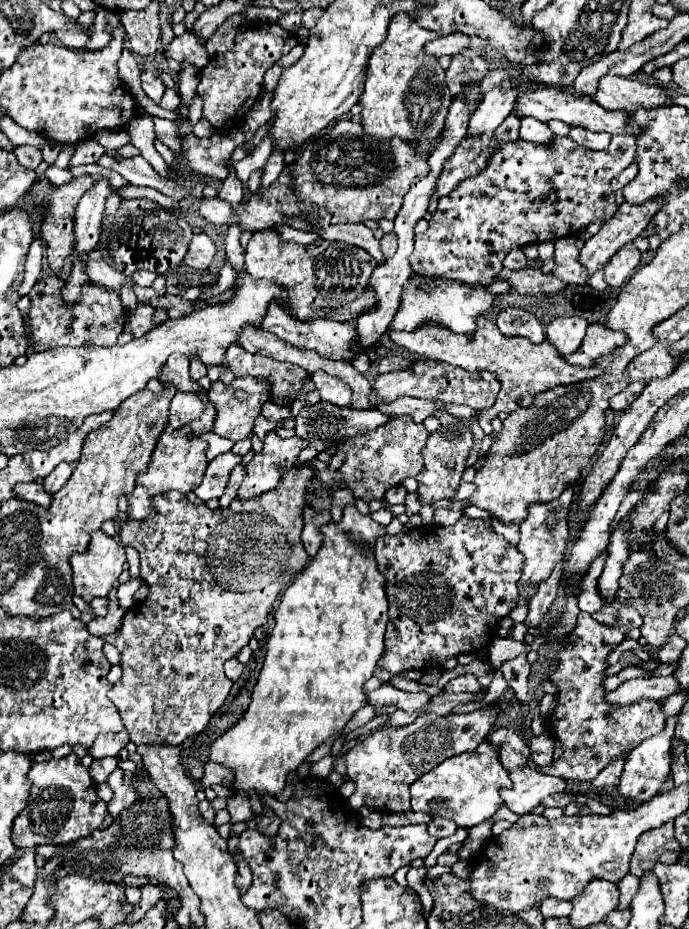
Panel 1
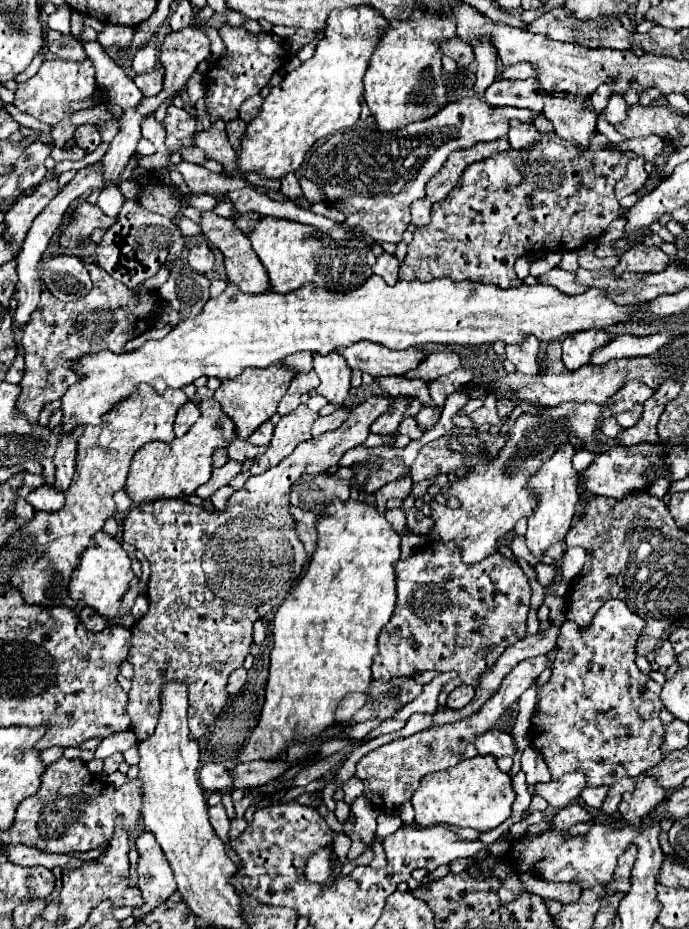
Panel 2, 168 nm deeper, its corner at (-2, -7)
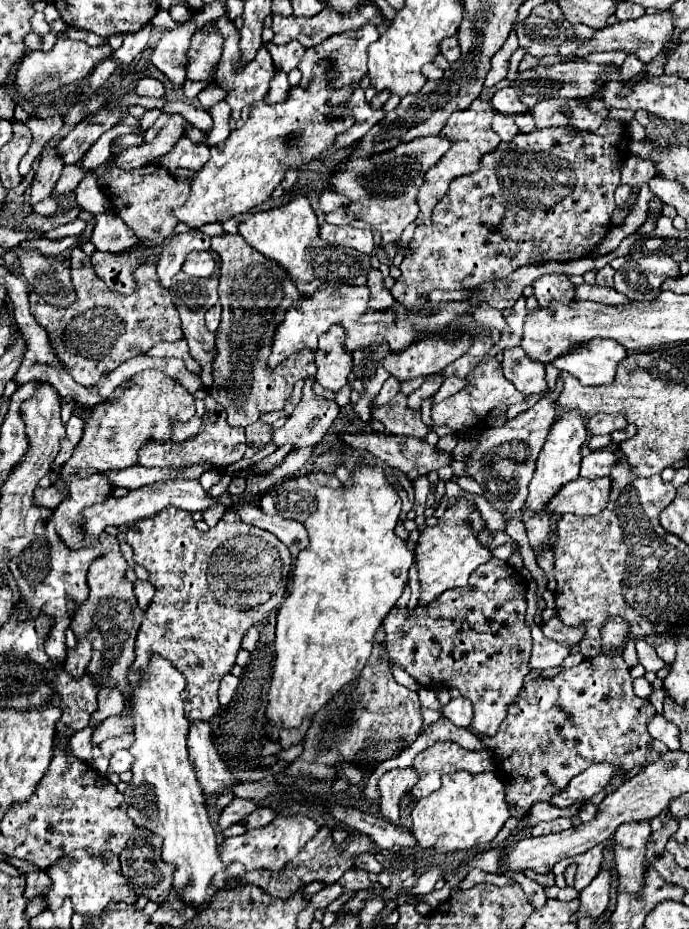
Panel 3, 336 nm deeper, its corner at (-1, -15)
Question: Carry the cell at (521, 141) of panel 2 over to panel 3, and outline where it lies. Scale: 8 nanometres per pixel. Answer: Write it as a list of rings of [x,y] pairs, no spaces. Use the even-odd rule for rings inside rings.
[[[495,115],[493,117],[493,131],[501,137],[501,141],[511,141],[519,133],[519,127],[515,125],[515,121],[511,117]]]

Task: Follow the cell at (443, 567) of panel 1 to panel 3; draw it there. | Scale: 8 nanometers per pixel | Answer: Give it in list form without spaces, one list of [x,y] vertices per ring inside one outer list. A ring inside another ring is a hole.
[[[491,559],[491,563],[483,565],[477,575],[471,575],[469,585],[443,591],[429,605],[417,605],[413,609],[393,607],[389,615],[383,619],[385,631],[385,653],[387,661],[393,665],[401,665],[413,679],[417,679],[423,687],[437,687],[427,683],[441,683],[441,689],[459,689],[463,697],[471,699],[475,707],[475,715],[471,721],[471,729],[481,735],[495,735],[503,719],[507,717],[507,707],[513,703],[517,693],[521,691],[523,679],[529,673],[529,657],[531,657],[531,631],[525,625],[525,591],[527,585],[517,577],[515,569],[499,559]]]

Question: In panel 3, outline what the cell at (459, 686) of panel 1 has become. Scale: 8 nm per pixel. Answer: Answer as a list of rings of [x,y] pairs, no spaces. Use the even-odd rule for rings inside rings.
[[[457,697],[451,699],[445,707],[443,707],[443,715],[457,727],[469,727],[471,719],[473,719],[473,707],[471,701],[465,697]]]

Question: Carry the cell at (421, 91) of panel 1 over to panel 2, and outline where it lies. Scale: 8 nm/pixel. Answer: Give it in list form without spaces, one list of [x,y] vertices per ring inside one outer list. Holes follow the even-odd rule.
[[[444,7],[444,17],[428,15],[428,11],[416,11],[412,19],[390,21],[388,31],[380,37],[364,75],[364,99],[374,115],[378,131],[396,131],[412,121],[424,121],[446,105],[446,83],[440,79],[442,53],[438,45],[454,33],[456,19],[452,19],[452,11],[448,11],[448,7]],[[428,95],[434,95],[434,103],[426,103]]]

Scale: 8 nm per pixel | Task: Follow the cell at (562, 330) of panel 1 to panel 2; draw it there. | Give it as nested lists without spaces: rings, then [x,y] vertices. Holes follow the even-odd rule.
[[[580,331],[576,335],[568,335],[562,341],[562,361],[570,371],[580,369],[590,363],[592,351],[604,347],[612,337],[606,331]]]

